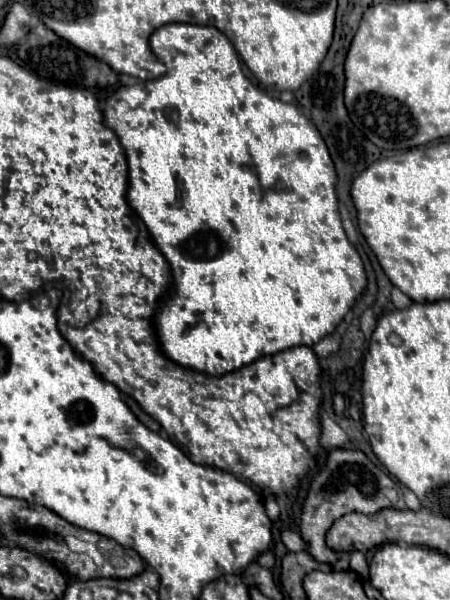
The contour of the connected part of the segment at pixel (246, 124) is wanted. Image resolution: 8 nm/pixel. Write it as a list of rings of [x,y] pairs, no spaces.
[[[169,23],[151,35],[151,49],[159,57],[159,61],[165,63],[167,73],[153,81],[141,81],[145,87],[123,87],[117,89],[105,105],[105,125],[113,129],[119,135],[119,141],[127,153],[129,161],[129,205],[139,213],[143,223],[147,225],[155,245],[165,255],[165,259],[171,265],[173,273],[173,291],[169,297],[161,303],[155,325],[157,325],[157,337],[161,341],[163,353],[177,361],[179,365],[185,365],[187,369],[203,371],[209,375],[225,375],[231,371],[237,371],[249,363],[253,363],[259,357],[275,355],[279,351],[307,345],[313,347],[319,339],[325,335],[331,335],[335,327],[341,323],[345,313],[351,309],[353,301],[363,295],[367,287],[367,275],[363,261],[357,253],[357,249],[347,239],[341,217],[337,211],[337,195],[335,195],[335,165],[331,161],[329,149],[319,133],[319,129],[291,103],[283,103],[279,99],[269,97],[267,93],[259,91],[241,71],[239,55],[231,41],[215,27],[203,27],[203,25],[191,25],[191,23]]]

